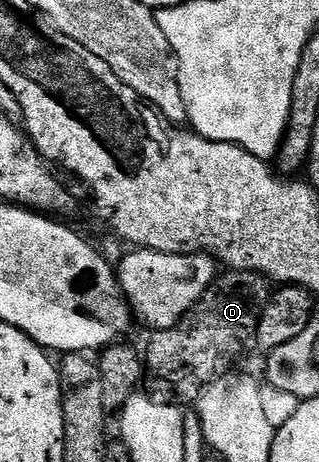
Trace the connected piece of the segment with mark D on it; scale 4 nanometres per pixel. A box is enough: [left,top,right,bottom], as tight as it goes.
[144,269,272,405]

